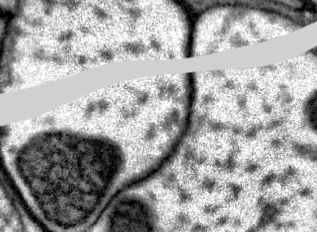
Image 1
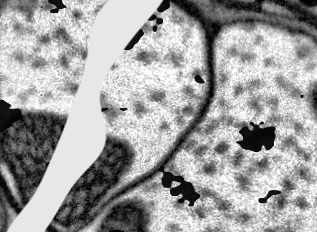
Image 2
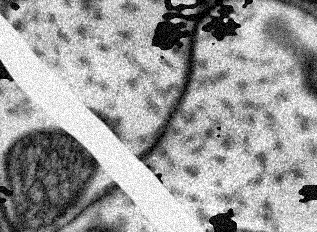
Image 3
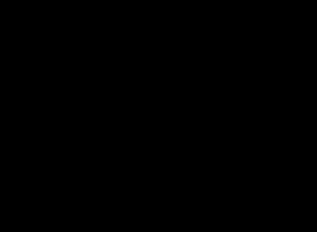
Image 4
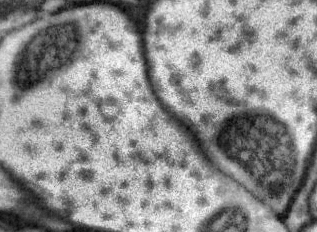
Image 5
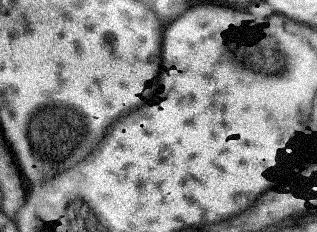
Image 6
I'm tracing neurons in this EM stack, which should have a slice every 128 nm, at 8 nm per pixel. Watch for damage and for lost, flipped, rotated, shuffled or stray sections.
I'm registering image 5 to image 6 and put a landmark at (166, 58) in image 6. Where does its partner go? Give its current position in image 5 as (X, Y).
(150, 58)

